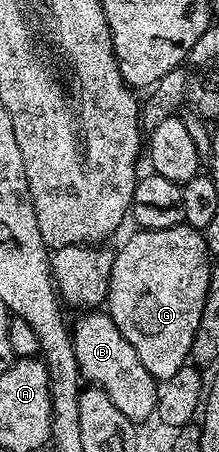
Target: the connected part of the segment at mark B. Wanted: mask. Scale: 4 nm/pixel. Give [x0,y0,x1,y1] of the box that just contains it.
[72,312,160,424]

